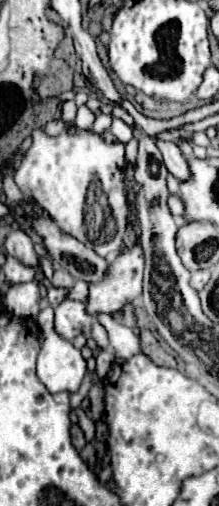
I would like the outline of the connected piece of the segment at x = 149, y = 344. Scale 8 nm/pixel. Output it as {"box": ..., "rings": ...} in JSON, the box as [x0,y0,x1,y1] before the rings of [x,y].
{"box":[141,328,177,368],"rings":[[[147,328],[141,330],[141,352],[143,352],[143,354],[149,354],[149,358],[153,358],[153,362],[157,362],[159,366],[167,366],[167,368],[175,368],[175,366],[177,366],[175,358],[173,358],[171,354],[167,354],[167,352],[159,346],[157,338],[155,338]]]}

